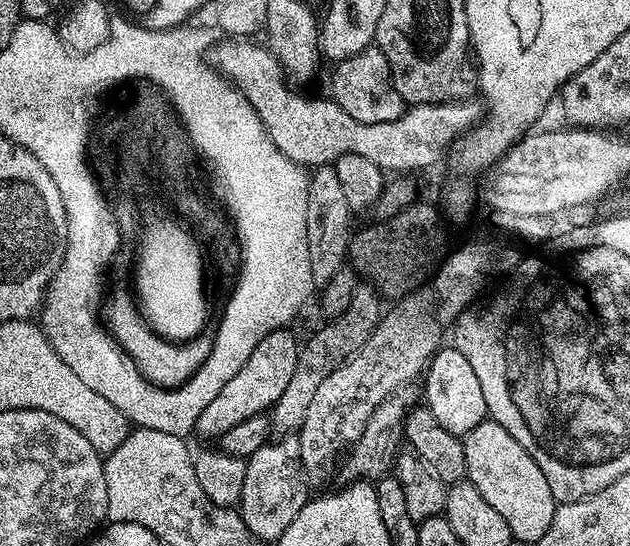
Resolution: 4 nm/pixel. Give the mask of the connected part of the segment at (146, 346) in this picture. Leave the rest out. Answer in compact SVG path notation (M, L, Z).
M120 278L113 282L110 297L105 298L102 313L109 334L134 361L135 367L145 380L165 389L175 389L192 378L193 366L188 363L201 354L198 344L192 341L181 343L165 339L147 324L134 296L131 278Z

